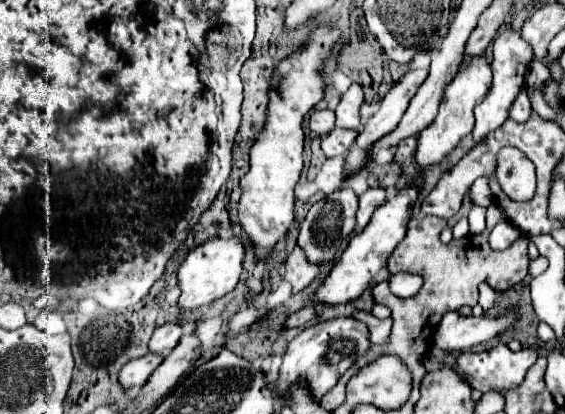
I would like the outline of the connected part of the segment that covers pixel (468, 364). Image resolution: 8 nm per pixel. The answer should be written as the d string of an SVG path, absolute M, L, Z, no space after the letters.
M500 343L496 347L490 347L482 353L460 353L456 357L456 365L454 365L454 371L466 379L466 383L472 387L472 389L478 389L482 393L488 393L488 391L502 391L502 389L514 389L518 387L522 381L524 381L524 375L526 371L534 365L534 361L538 359L538 353L534 349L520 349L518 353L510 351L508 345Z

